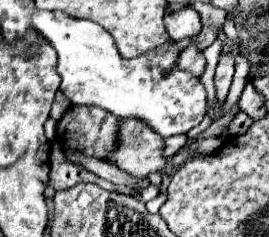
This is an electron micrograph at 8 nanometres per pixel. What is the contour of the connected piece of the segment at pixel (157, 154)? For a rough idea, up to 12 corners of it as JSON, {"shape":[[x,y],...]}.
{"shape":[[137,119],[121,123],[109,163],[143,179],[163,173],[163,139]]}

